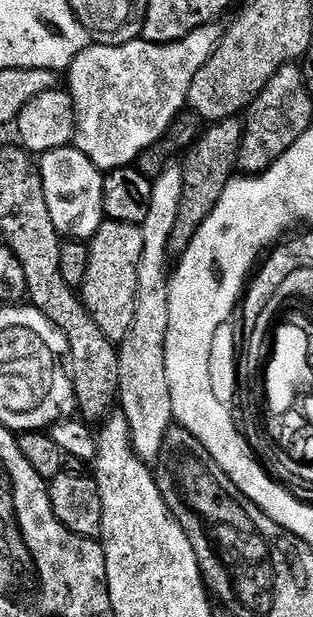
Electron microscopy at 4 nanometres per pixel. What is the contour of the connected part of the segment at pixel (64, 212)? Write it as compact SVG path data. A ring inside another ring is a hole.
M66 146L46 152L40 157L41 188L45 191L45 212L48 223L62 237L92 241L107 217L105 214L105 176L83 153Z

